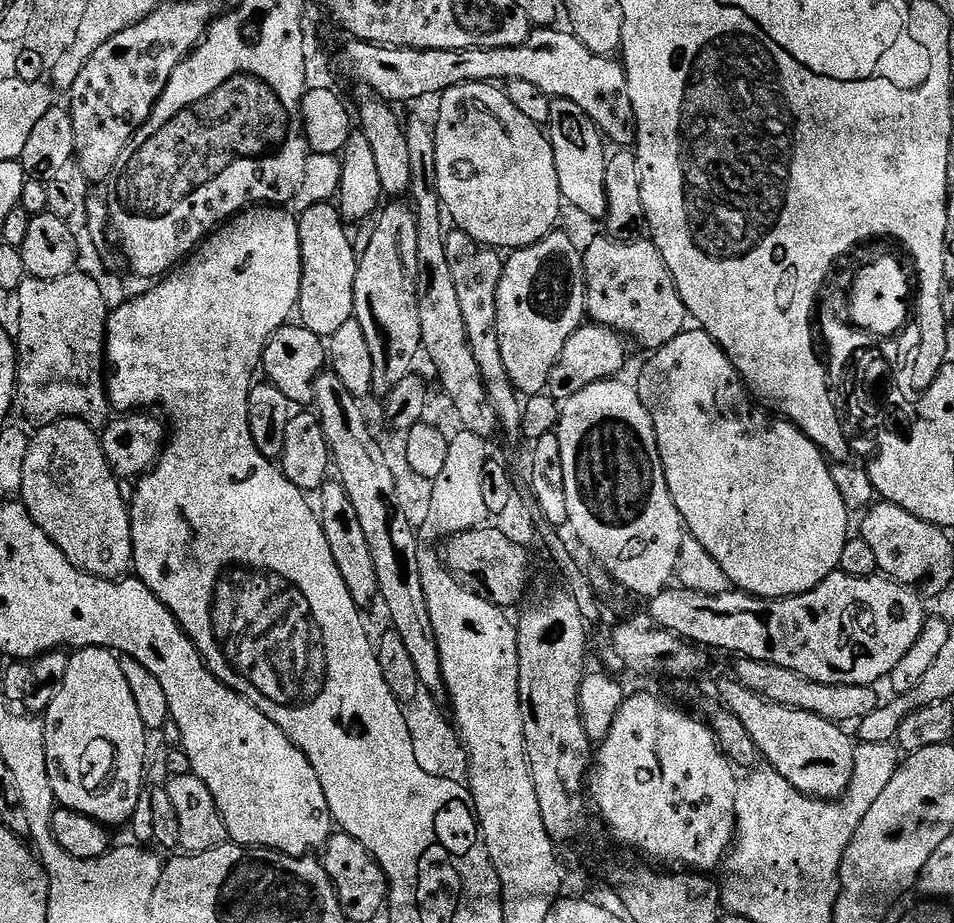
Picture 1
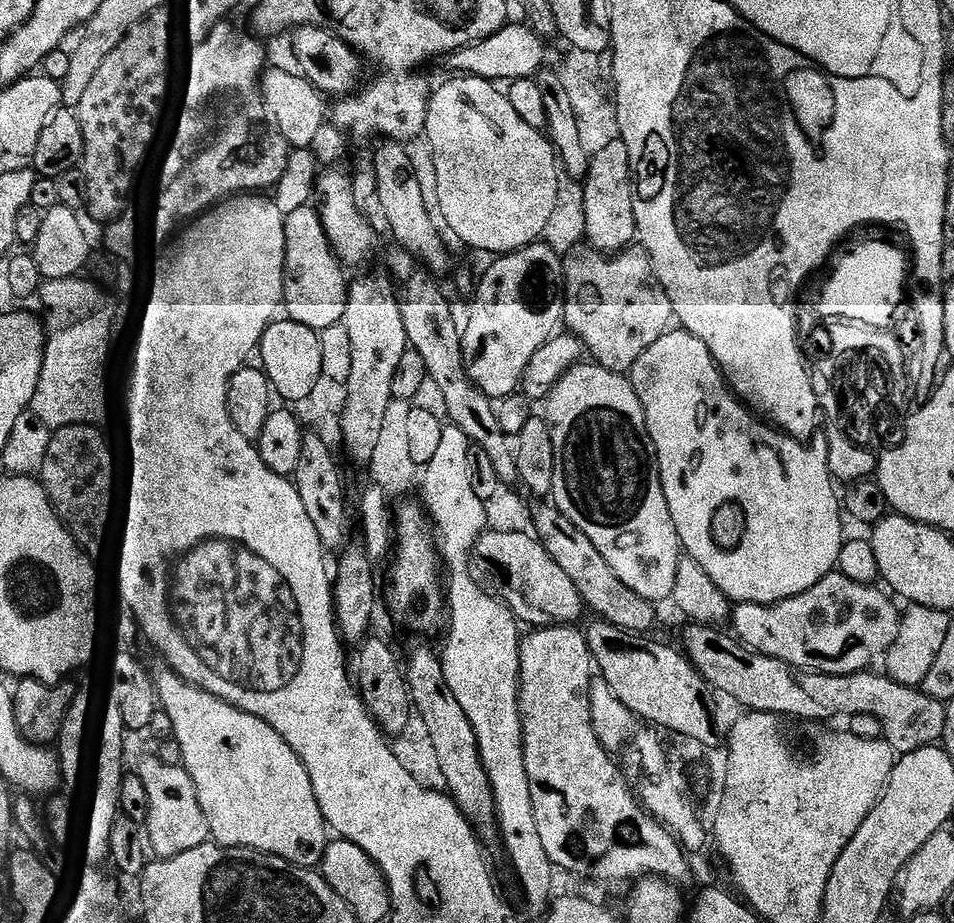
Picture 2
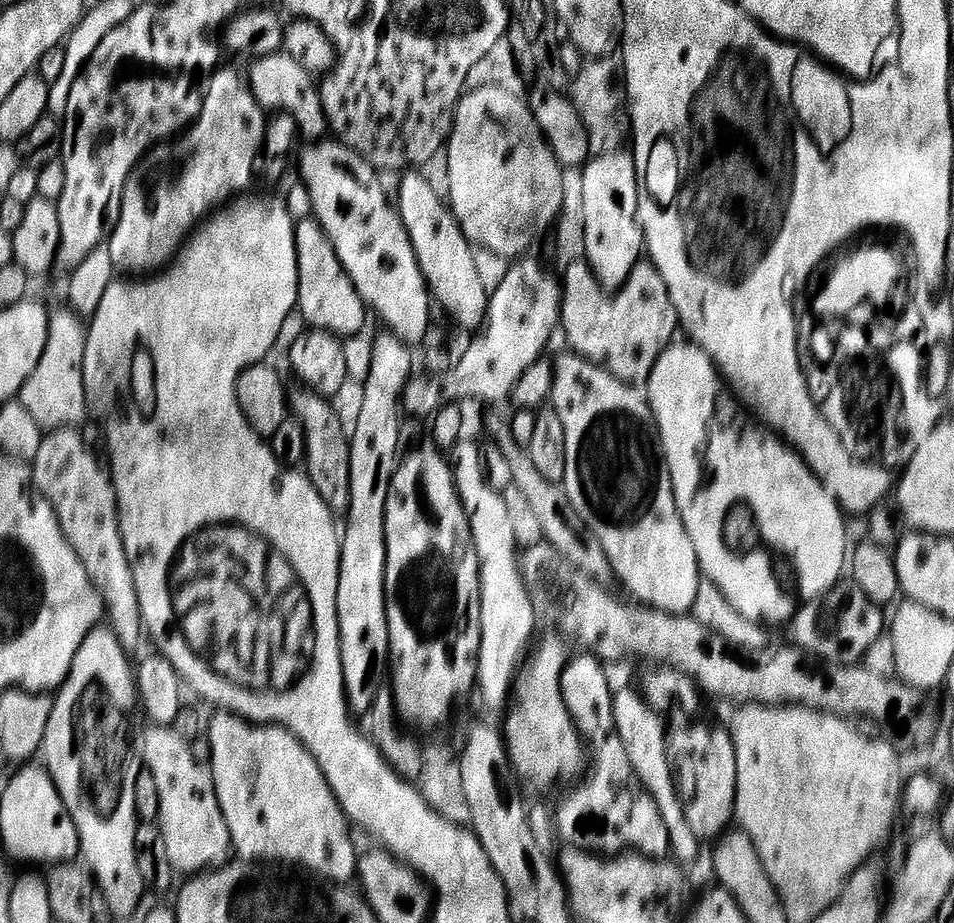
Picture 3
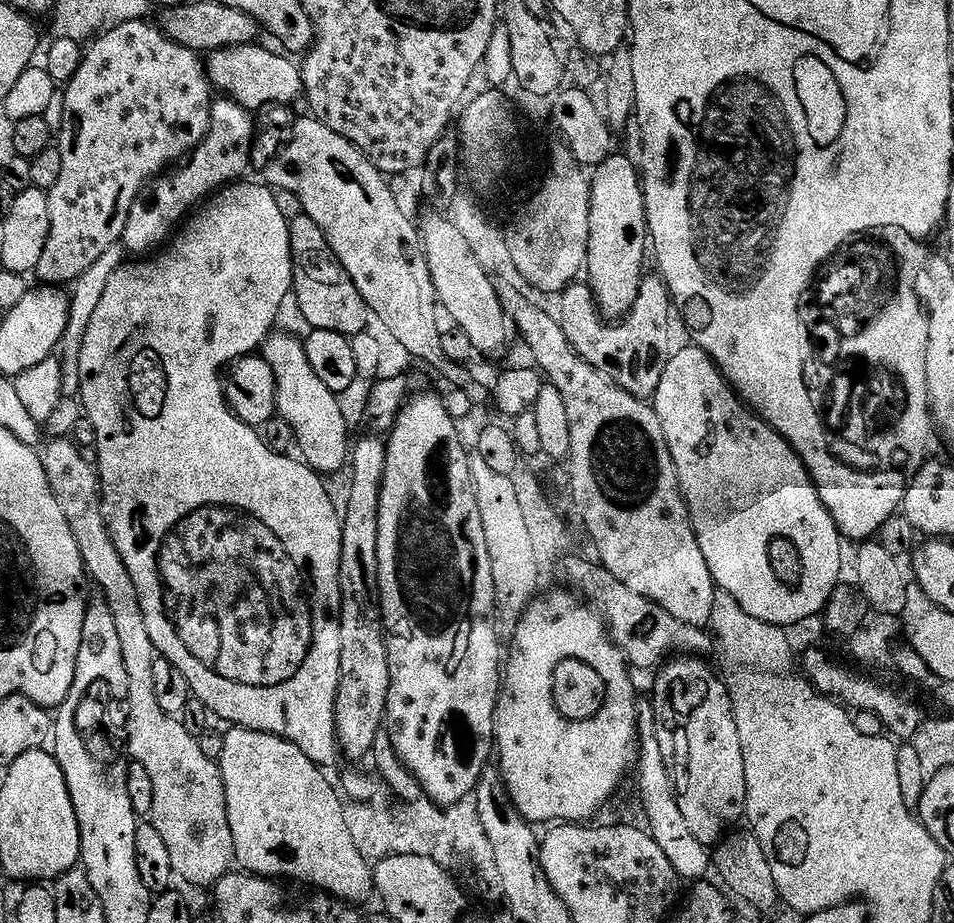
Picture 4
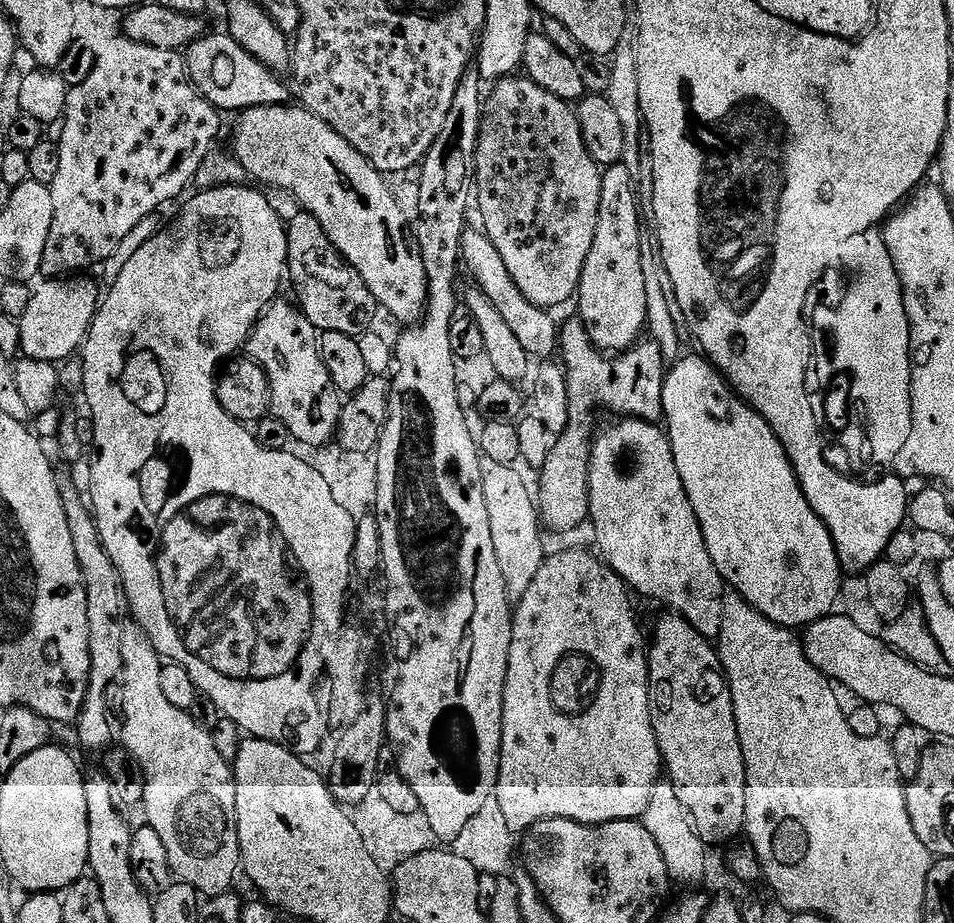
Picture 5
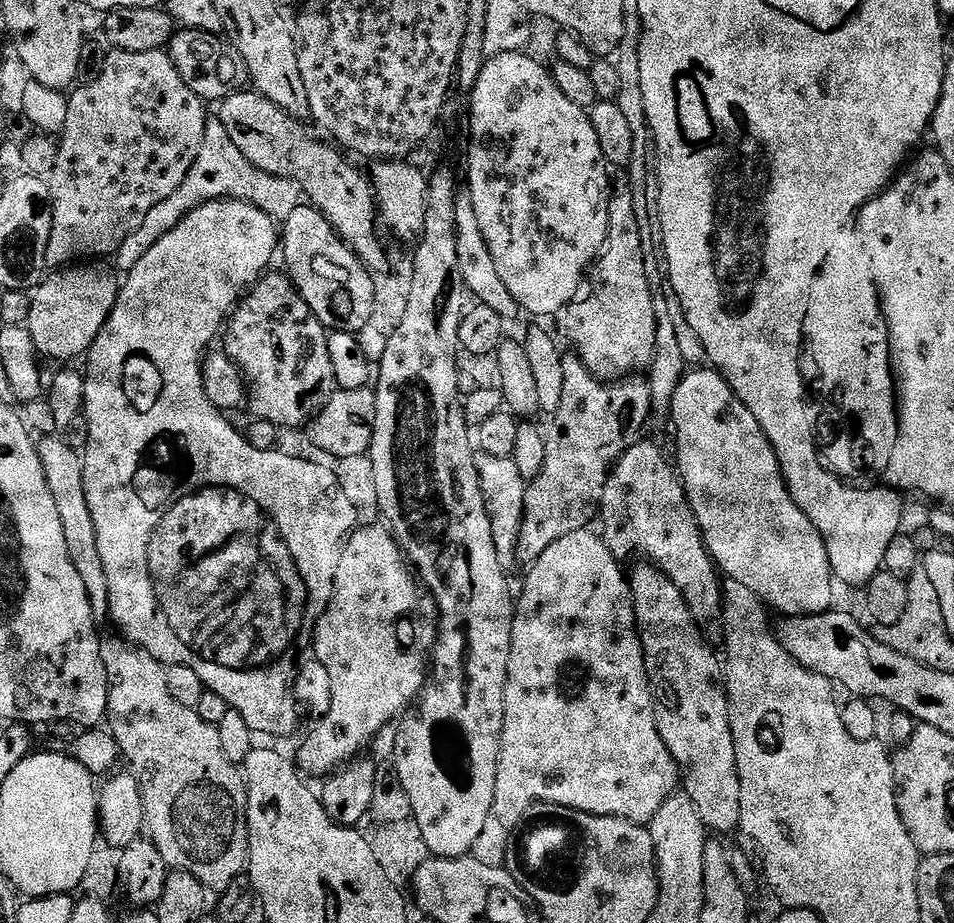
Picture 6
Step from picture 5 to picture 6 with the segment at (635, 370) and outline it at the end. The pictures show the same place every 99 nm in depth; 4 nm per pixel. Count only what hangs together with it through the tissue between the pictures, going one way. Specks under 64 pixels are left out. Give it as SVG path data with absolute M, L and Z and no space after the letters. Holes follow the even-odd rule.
M564 354L562 360L562 373L563 373L563 391L562 402L558 405L558 410L555 415L551 417L552 429L546 432L546 458L542 465L541 473L537 477L534 477L529 483L526 490L526 502L524 503L524 517L522 518L522 530L518 534L518 546L516 547L517 561L524 566L531 566L538 562L538 558L542 558L542 553L554 546L554 542L558 542L558 538L566 538L566 534L574 534L578 530L588 528L591 525L591 520L597 519L600 511L600 503L602 502L602 494L604 493L604 487L608 481L608 475L612 473L612 465L619 460L620 455L630 447L630 445L637 443L641 439L644 427L648 424L648 419L654 416L654 409L651 398L651 386L649 386L647 379L643 375L633 374L625 376L622 380L613 380L611 382L605 382L600 380L594 374L590 374L590 370L586 370L586 366L581 362L579 356L575 354Z

